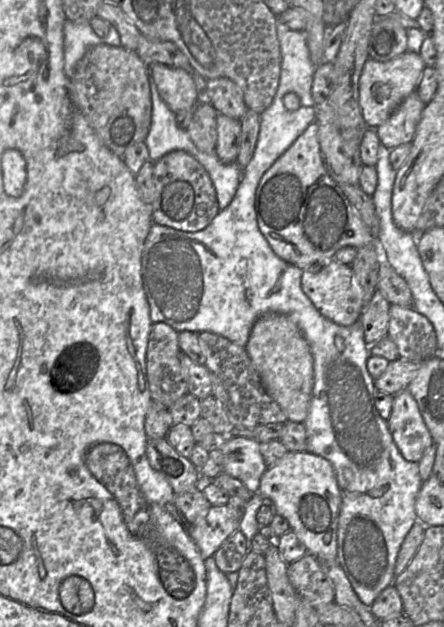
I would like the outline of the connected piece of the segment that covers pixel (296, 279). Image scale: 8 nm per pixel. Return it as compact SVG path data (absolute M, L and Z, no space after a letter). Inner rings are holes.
M279 17L276 26L281 53L280 81L271 105L261 114L254 155L244 170L236 161L229 164L221 162L215 152L199 151L187 131L178 126L176 114L161 99L150 76L152 121L145 139L149 160L156 162L165 154L176 150L192 155L204 166L213 182L220 212L206 228L197 232L186 232L153 223L141 253L141 278L150 307L151 321L164 322L178 333L212 332L245 347L255 321L269 312L287 315L301 330L314 360L314 386L308 414L303 422L307 434L306 451L325 458L335 470L341 493L337 560L360 601L371 606L378 595L394 582L394 568L399 550L406 535L418 521L415 503L423 481L419 474L418 462L404 459L393 440L387 421L381 417L375 406L375 379L367 370L370 345L364 340L361 322L358 320L351 326L341 326L324 317L301 288L303 270L279 258L257 224L255 195L262 176L307 127L315 122L316 117L317 104L312 97L316 66L310 58L305 34L303 31L289 29ZM287 93L299 96L301 107L298 110L289 111L285 108L283 97Z

